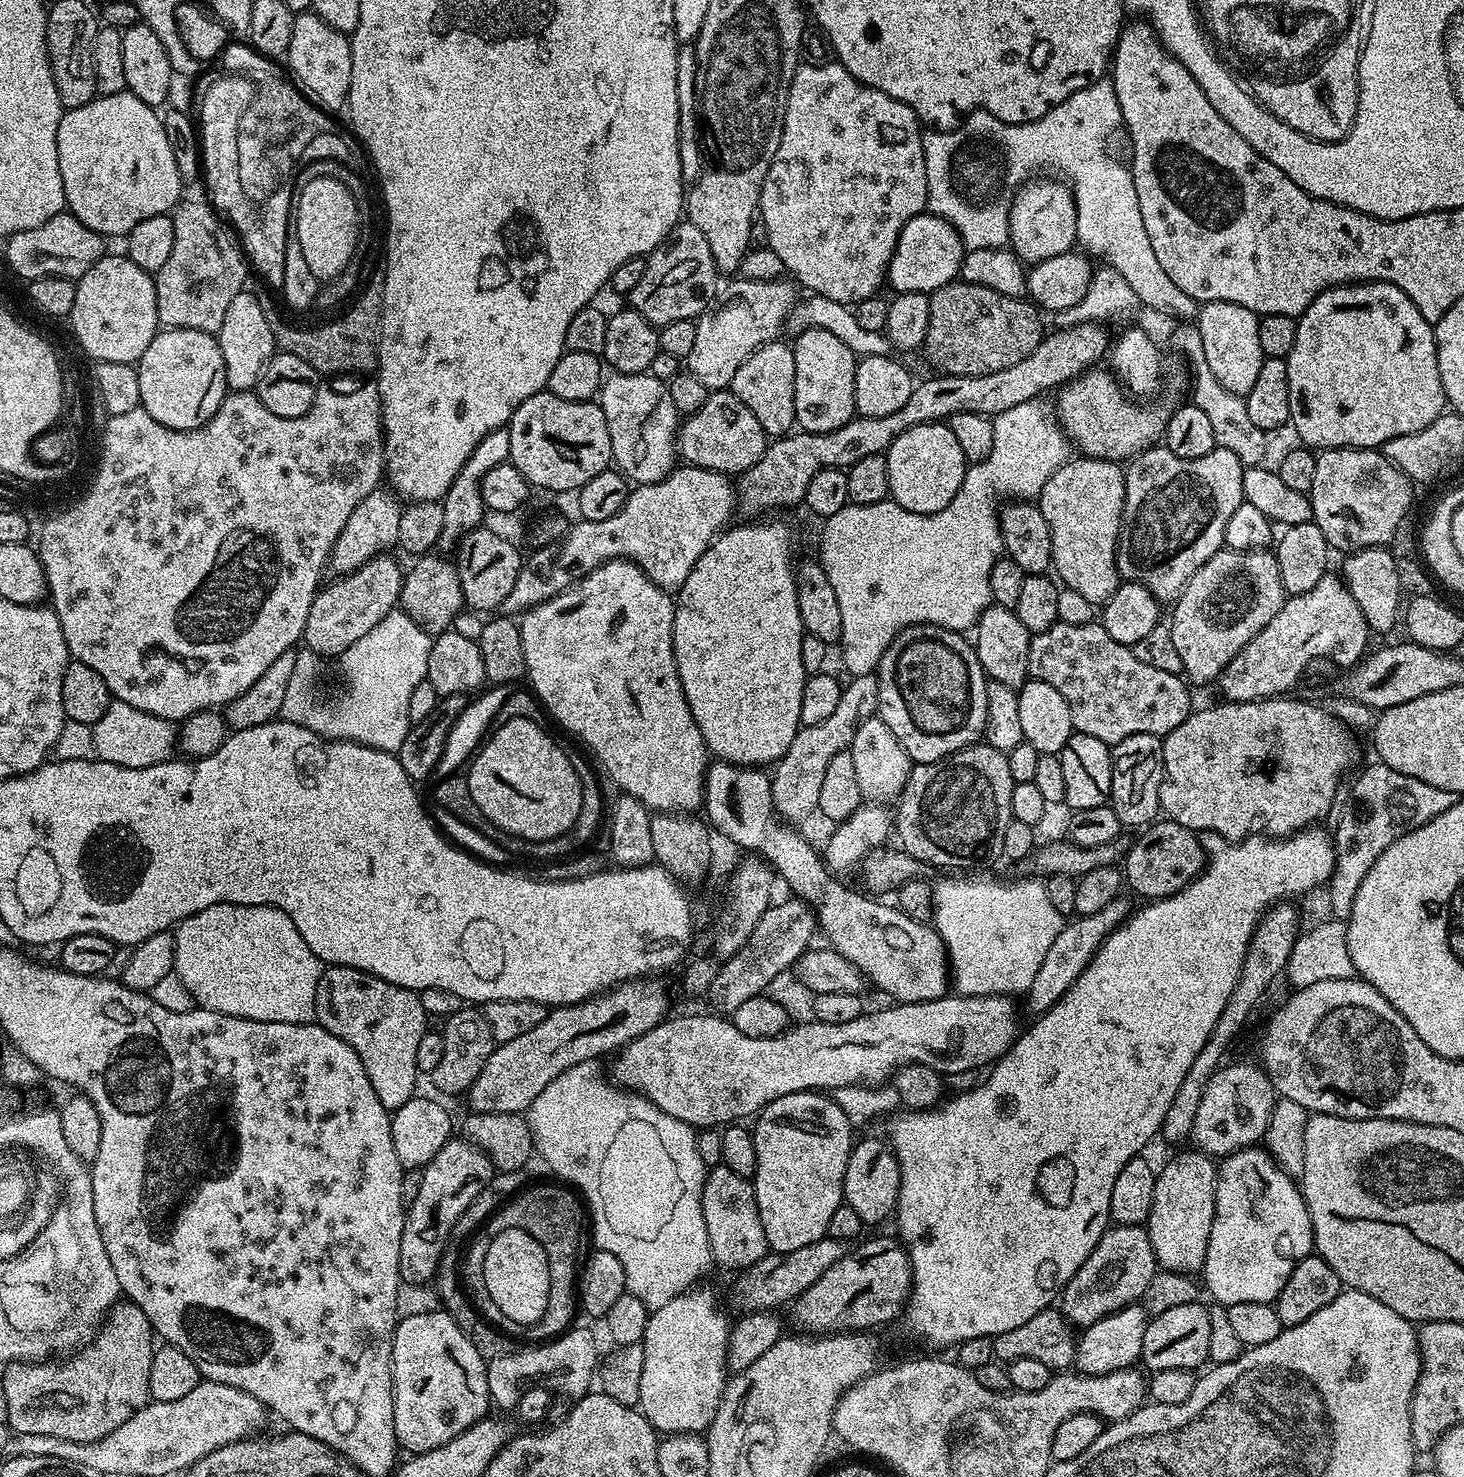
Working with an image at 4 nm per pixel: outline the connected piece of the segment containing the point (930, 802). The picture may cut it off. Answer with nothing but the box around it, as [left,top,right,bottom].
[894,742,1012,870]

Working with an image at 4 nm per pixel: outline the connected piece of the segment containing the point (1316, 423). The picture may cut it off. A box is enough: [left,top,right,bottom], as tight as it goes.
[1286,282,1446,450]

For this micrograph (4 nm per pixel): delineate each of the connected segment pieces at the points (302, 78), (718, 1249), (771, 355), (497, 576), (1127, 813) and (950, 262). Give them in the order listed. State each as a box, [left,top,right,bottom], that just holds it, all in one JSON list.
[[286,11,352,114],[702,1166,770,1270],[730,338,796,438],[454,526,522,613],[1110,734,1164,829],[887,210,965,293]]

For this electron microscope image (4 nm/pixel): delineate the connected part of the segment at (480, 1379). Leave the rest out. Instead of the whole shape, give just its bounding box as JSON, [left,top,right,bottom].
[392,1312,489,1454]

